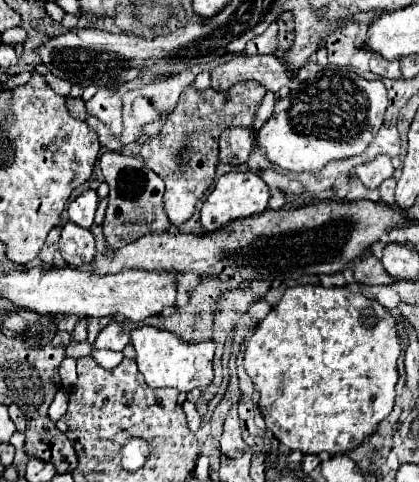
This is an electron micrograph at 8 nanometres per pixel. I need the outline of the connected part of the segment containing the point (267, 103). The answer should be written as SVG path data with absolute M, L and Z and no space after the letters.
M267 92L261 106L259 106L259 110L257 110L257 118L255 118L255 122L253 122L253 130L257 132L269 118L271 118L271 114L274 112L275 103L277 101L277 94L273 94L273 92Z

